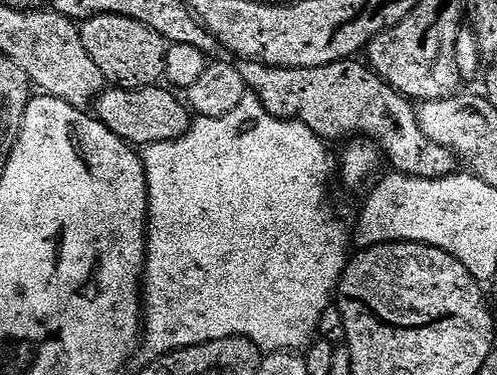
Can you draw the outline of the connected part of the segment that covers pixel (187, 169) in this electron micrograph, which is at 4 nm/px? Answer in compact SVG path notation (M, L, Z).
M248 95L248 96L247 96L247 97L245 97L245 99L244 99L244 100L242 100L242 102L241 102L241 103L240 103L240 107L236 107L236 111L232 111L232 112L231 112L231 113L229 113L229 114L228 114L228 115L224 115L224 116L223 116L223 117L198 117L198 118L197 118L197 120L195 120L195 121L194 121L194 122L193 122L193 124L191 124L191 127L190 127L190 130L189 130L189 131L188 131L188 132L186 132L186 134L185 134L185 135L183 135L183 137L181 137L181 138L180 138L180 139L176 139L176 140L175 140L175 141L169 141L169 142L168 142L168 143L152 143L152 144L151 144L151 145L148 145L148 146L145 146L145 148L143 148L143 149L142 149L142 150L141 150L141 153L140 153L140 156L141 156L141 158L142 158L142 166L143 166L143 167L144 167L144 171L145 171L145 172L146 172L146 182L147 182L147 183L148 183L148 211L147 211L147 212L146 212L146 215L147 215L147 218L146 218L146 271L145 271L145 274L144 274L144 288L143 288L143 290L142 290L142 304L143 304L143 306L144 306L144 340L143 340L143 341L142 341L142 342L141 342L141 345L140 345L140 353L141 353L141 356L143 356L143 355L144 355L144 356L146 356L146 359L157 359L157 358L160 358L160 357L165 357L165 356L166 356L166 354L167 354L167 353L175 353L175 351L177 351L177 349L187 349L187 348L188 348L188 347L192 347L192 346L193 346L193 345L203 345L203 344L204 344L204 343L208 343L208 342L209 342L209 341L219 341L219 340L220 340L220 339L228 339L228 338L229 338L229 337L243 337L243 338L244 338L244 339L248 339L248 340L249 340L249 341L250 341L250 342L252 342L252 343L253 343L253 344L254 344L254 345L255 345L255 346L256 346L256 347L257 347L257 349L258 349L258 350L260 350L260 351L261 351L261 352L262 352L262 353L263 353L263 354L268 354L268 353L285 353L285 352L287 352L287 351L302 351L302 350L305 350L305 349L306 349L306 348L307 348L307 346L309 346L309 345L310 345L310 344L311 344L311 342L313 342L313 341L314 341L314 340L315 340L315 337L316 337L316 335L314 335L314 332L316 332L316 331L317 331L317 329L318 329L318 324L320 324L320 323L321 323L321 321L322 321L322 316L324 316L324 315L325 315L325 313L326 313L326 308L328 308L328 307L329 307L329 305L330 305L330 308L331 308L331 305L332 305L332 302L333 302L333 301L334 301L334 300L335 300L335 297L336 297L336 290L337 290L337 287L338 287L338 280L340 280L340 279L341 279L341 278L342 278L342 273L343 273L343 272L344 272L344 271L345 271L345 269L346 269L346 262L347 262L347 260L348 260L348 252L347 252L347 253L346 253L346 241L347 241L347 245L348 245L348 229L345 229L345 227L344 227L344 226L342 226L342 225L341 225L341 223L340 223L340 222L338 222L338 221L337 221L337 219L336 219L336 218L334 218L334 213L333 213L333 211L332 211L332 210L330 210L330 205L329 205L329 201L330 201L330 180L332 180L332 179L333 179L333 177L334 177L334 180L335 180L335 177L336 177L336 161L335 161L335 158L334 158L334 161L333 161L333 159L332 159L332 158L330 158L330 157L329 157L329 155L328 155L328 154L326 154L326 148L328 148L328 145L327 145L327 142L326 142L326 141L325 141L325 140L323 140L323 138L320 138L320 137L317 137L317 135L316 135L316 134L315 134L315 133L313 133L313 131L311 131L311 130L310 130L310 129L309 129L309 128L308 128L308 127L304 127L304 123L300 123L300 122L299 122L299 121L281 121L281 119L279 119L279 117L274 117L274 116L272 116L272 115L271 115L271 113L269 113L269 112L268 112L268 110L267 110L267 109L266 109L266 108L265 108L265 107L263 107L263 105L262 105L262 104L261 104L261 103L260 103L260 99L259 99L259 98L258 98L258 97L256 97L256 96L253 96L253 95Z

